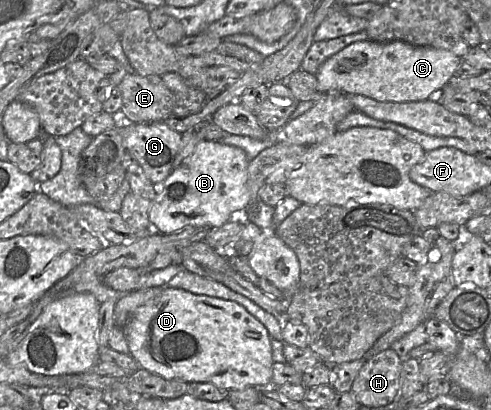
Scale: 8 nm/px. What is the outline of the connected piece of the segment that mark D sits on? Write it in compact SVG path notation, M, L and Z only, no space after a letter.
M165 286L157 297L135 311L125 326L125 336L130 354L140 367L166 379L207 382L226 390L273 384L271 336L260 320L235 301Z

